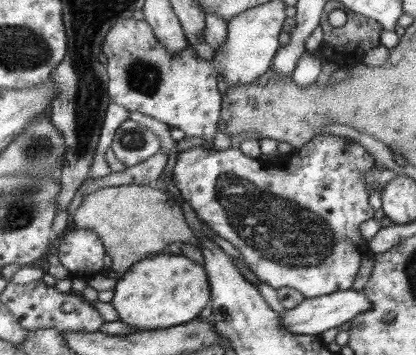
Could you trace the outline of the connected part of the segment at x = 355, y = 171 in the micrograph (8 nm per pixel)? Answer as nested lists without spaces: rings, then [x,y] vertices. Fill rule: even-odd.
[[[314,135],[308,143],[304,144],[302,148],[296,150],[288,160],[286,160],[285,167],[272,168],[268,167],[266,162],[259,159],[253,159],[244,155],[238,147],[228,147],[228,149],[212,149],[207,145],[202,147],[190,147],[186,150],[182,149],[175,158],[175,164],[172,170],[171,180],[174,186],[181,194],[181,198],[186,201],[194,210],[196,218],[205,224],[211,232],[220,238],[228,241],[244,259],[244,263],[248,269],[254,273],[259,282],[268,284],[274,290],[288,287],[296,290],[304,299],[314,298],[323,295],[330,295],[334,292],[345,291],[350,289],[350,284],[358,272],[358,264],[362,260],[362,256],[368,253],[366,248],[367,242],[362,240],[359,234],[360,223],[374,218],[376,215],[373,208],[368,202],[366,196],[366,187],[364,187],[364,172],[370,168],[374,163],[372,155],[358,142],[350,140],[350,138],[340,138],[340,136]]]

